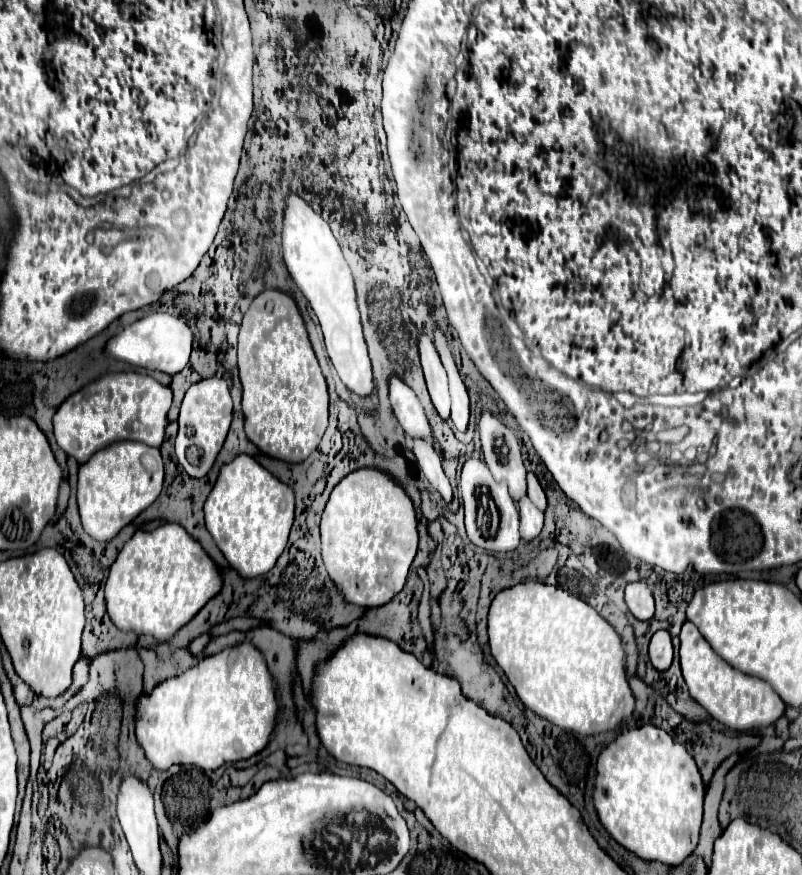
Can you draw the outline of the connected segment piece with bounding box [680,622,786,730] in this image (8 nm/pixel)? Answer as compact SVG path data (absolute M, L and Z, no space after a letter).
M684 622L680 632L680 666L684 680L688 684L690 696L704 706L712 718L722 722L732 730L752 730L774 724L786 710L782 698L772 690L772 686L760 678L738 672L726 664L702 638L692 622Z

